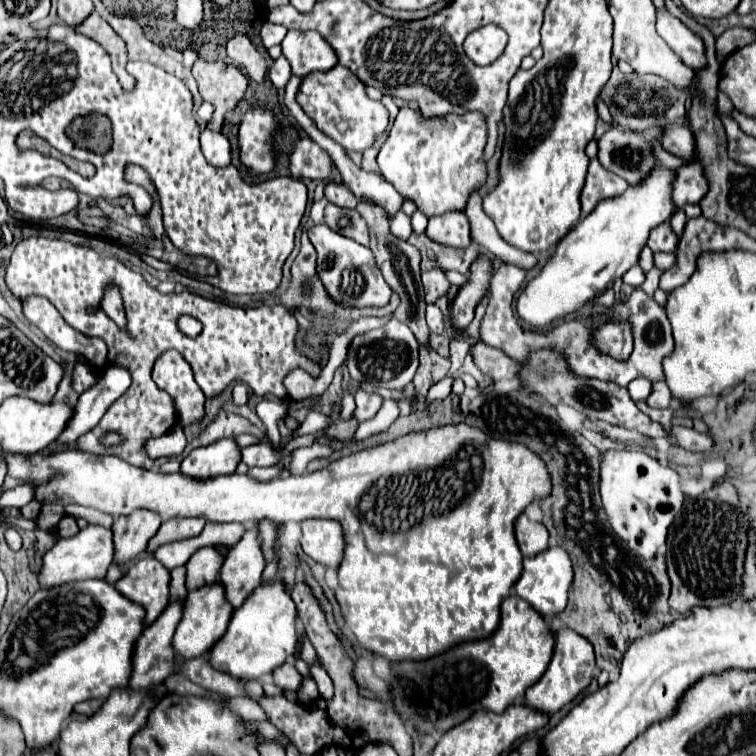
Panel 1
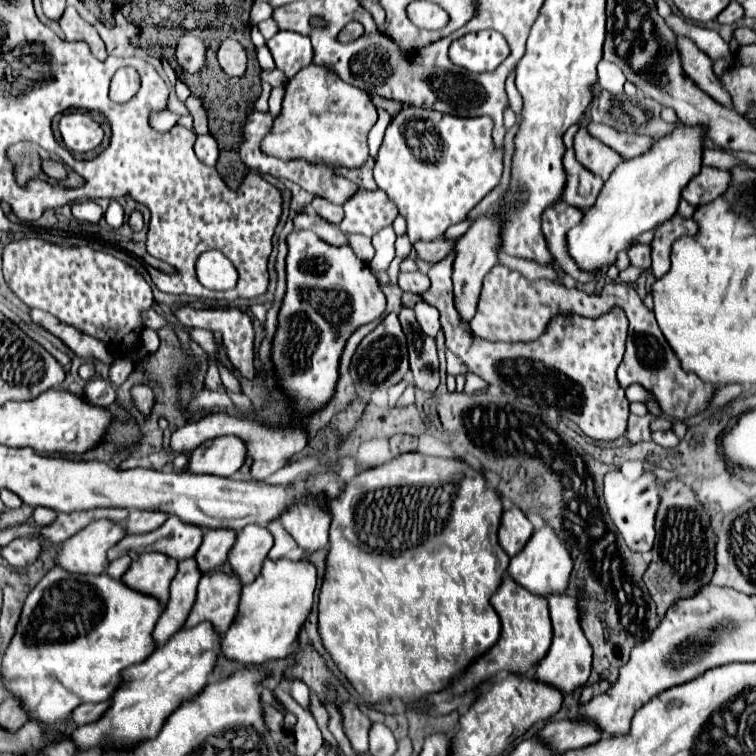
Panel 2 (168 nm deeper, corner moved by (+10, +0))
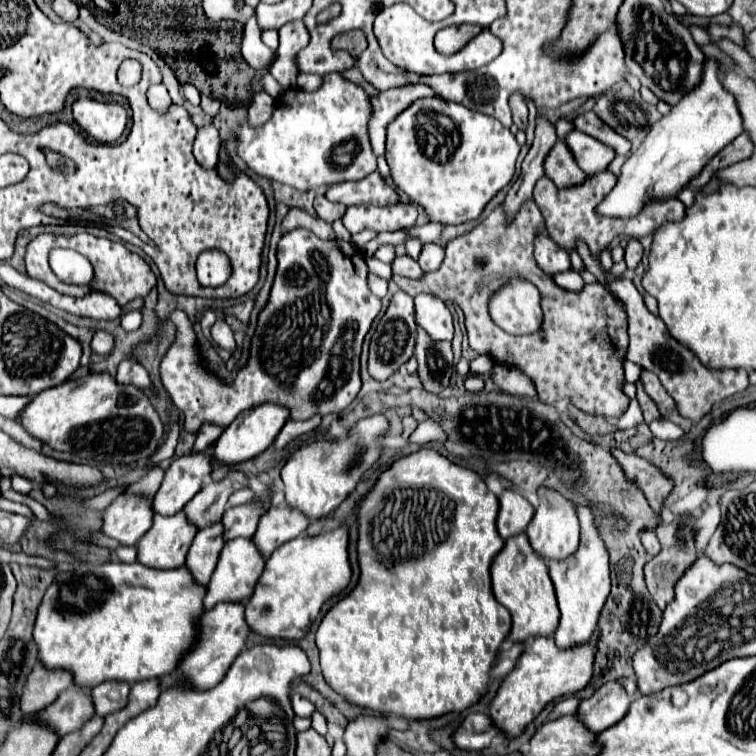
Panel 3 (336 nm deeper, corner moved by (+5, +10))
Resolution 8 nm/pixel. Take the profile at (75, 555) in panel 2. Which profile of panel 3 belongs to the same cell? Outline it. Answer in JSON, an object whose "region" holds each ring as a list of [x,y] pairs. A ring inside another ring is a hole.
{"region":[[[135,494],[117,496],[103,512],[101,532],[121,544],[137,544],[153,520],[151,502]]]}

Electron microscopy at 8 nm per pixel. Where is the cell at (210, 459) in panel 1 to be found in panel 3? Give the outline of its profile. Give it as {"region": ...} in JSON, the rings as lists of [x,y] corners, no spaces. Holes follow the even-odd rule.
{"region":[[[267,404],[267,406],[257,406],[255,410],[245,410],[241,412],[233,424],[229,424],[223,434],[213,442],[213,456],[217,462],[221,464],[241,464],[241,462],[247,462],[255,456],[259,456],[263,450],[267,450],[275,436],[279,434],[279,430],[283,428],[285,420],[287,420],[287,410],[277,406],[277,404]]]}

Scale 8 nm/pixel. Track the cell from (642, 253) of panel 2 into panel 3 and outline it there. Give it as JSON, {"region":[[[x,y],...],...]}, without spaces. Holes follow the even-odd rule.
{"region":[[[631,240],[625,248],[625,262],[627,262],[627,268],[635,268],[643,258],[643,246],[639,240]]]}

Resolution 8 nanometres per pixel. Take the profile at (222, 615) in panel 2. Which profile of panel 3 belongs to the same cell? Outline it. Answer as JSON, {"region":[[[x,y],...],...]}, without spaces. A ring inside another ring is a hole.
{"region":[[[237,538],[233,542],[227,542],[225,548],[221,550],[217,568],[207,584],[207,594],[203,598],[205,610],[211,610],[217,602],[245,602],[251,596],[253,586],[263,572],[263,564],[265,562],[261,554],[257,554],[257,548],[253,546],[251,538]]]}

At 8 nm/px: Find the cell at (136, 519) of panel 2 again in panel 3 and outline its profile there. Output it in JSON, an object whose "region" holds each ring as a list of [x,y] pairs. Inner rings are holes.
{"region":[[[199,452],[173,460],[165,480],[153,498],[153,512],[177,514],[201,488],[201,478],[211,472],[211,458]]]}

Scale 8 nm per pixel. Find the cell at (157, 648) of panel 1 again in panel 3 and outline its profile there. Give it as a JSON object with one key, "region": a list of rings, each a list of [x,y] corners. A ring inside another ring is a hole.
{"region":[[[215,524],[197,532],[185,560],[185,568],[191,572],[197,584],[207,586],[223,546],[225,542],[221,538],[221,524]]]}

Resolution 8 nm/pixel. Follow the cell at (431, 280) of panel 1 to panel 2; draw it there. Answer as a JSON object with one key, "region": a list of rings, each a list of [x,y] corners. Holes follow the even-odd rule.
{"region":[[[410,272],[410,274],[400,274],[398,276],[398,286],[404,292],[412,292],[412,294],[424,294],[430,288],[430,280],[426,274],[422,272]]]}

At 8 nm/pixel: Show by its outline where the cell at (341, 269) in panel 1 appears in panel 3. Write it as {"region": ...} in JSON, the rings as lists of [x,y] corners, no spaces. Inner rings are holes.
{"region":[[[297,228],[283,234],[277,248],[277,276],[271,298],[259,314],[251,342],[249,364],[239,370],[233,384],[223,384],[199,366],[197,340],[187,314],[174,310],[169,320],[177,324],[177,340],[161,362],[161,380],[183,414],[183,430],[199,434],[205,422],[227,428],[243,410],[261,404],[279,404],[289,410],[287,420],[339,414],[361,388],[359,354],[371,322],[381,310],[381,300],[369,290],[369,270],[357,270],[343,252],[343,240],[321,240],[311,230]],[[349,326],[349,360],[333,360],[333,346]]]}

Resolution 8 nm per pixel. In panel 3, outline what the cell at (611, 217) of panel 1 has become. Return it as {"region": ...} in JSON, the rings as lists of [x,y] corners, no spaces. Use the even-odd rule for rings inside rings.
{"region":[[[707,58],[701,84],[685,94],[667,116],[651,126],[645,142],[625,160],[615,188],[595,208],[599,216],[633,218],[649,202],[677,198],[685,184],[695,180],[705,164],[743,132],[743,120],[735,98],[717,80],[717,68],[719,64],[713,58]]]}

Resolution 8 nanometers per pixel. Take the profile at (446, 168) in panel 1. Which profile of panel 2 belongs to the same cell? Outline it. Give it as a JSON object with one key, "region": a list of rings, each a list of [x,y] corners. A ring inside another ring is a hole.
{"region":[[[406,106],[398,112],[398,116],[390,122],[384,134],[382,148],[374,166],[374,180],[378,188],[382,188],[390,200],[398,204],[400,214],[408,220],[408,238],[410,244],[418,240],[436,240],[440,238],[452,224],[464,222],[468,212],[488,194],[492,192],[502,178],[504,170],[504,148],[496,150],[492,140],[492,120],[488,116],[482,118],[458,118],[452,114],[442,114],[426,108]]]}

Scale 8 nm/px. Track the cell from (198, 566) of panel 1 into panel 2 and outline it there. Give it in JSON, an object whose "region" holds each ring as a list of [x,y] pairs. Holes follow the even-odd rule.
{"region":[[[208,528],[204,532],[204,542],[196,552],[196,562],[202,572],[208,572],[226,562],[232,544],[236,542],[236,532],[228,528]]]}

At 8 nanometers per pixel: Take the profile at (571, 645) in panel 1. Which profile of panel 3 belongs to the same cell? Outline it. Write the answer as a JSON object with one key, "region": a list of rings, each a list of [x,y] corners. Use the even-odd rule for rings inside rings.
{"region":[[[583,506],[577,508],[577,514],[581,522],[581,546],[577,554],[573,554],[573,558],[567,558],[565,562],[547,562],[549,576],[555,586],[555,594],[561,610],[561,620],[553,636],[557,648],[561,650],[583,646],[591,640],[599,620],[599,612],[609,596],[609,586],[611,586],[607,550],[601,542],[601,536],[597,534],[597,528],[593,526],[593,516]]]}

